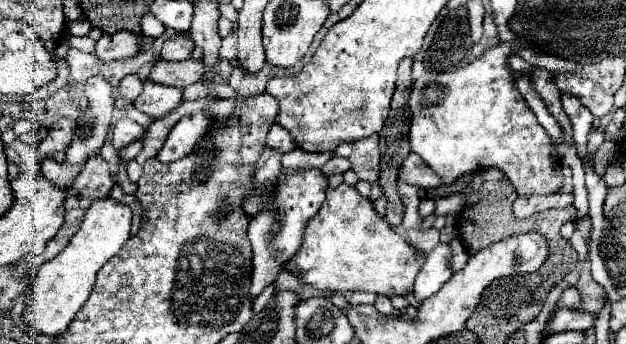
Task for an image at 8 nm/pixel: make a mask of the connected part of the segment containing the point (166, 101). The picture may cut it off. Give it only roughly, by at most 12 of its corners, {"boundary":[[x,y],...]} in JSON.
{"boundary":[[145,80],[133,104],[161,118],[183,100],[181,90]]}

